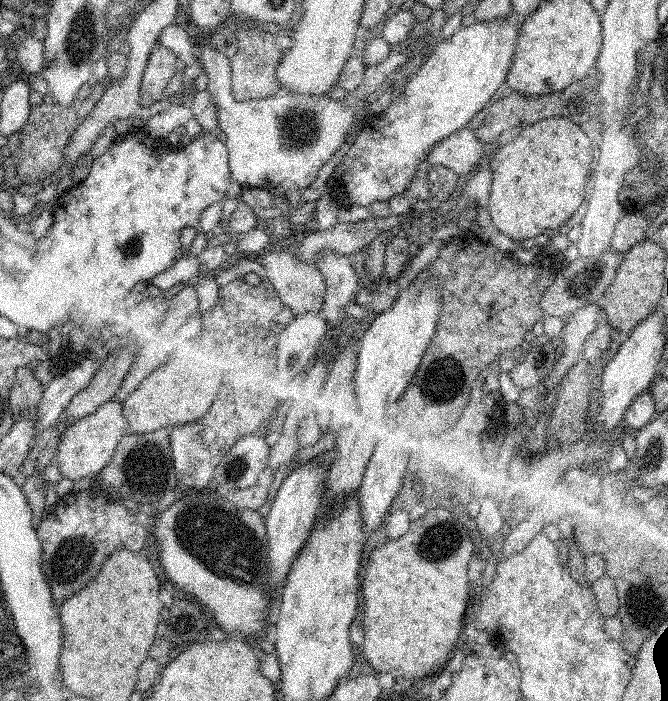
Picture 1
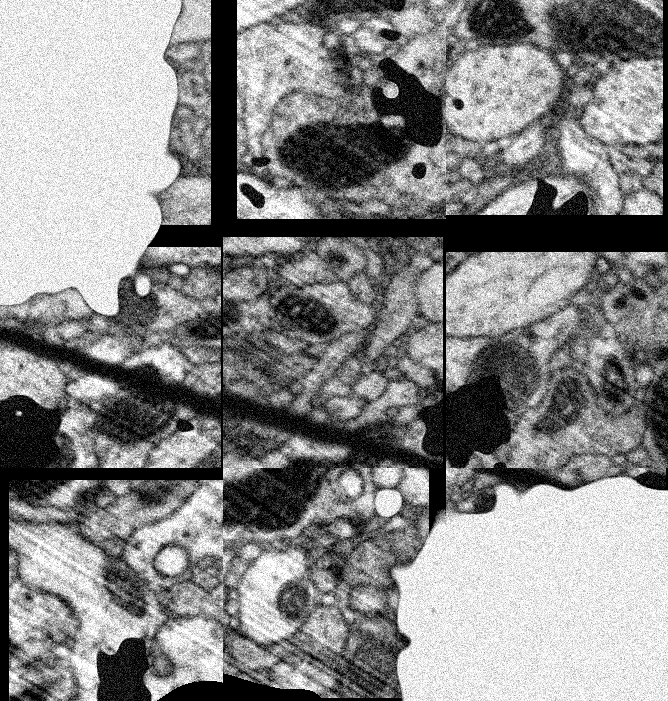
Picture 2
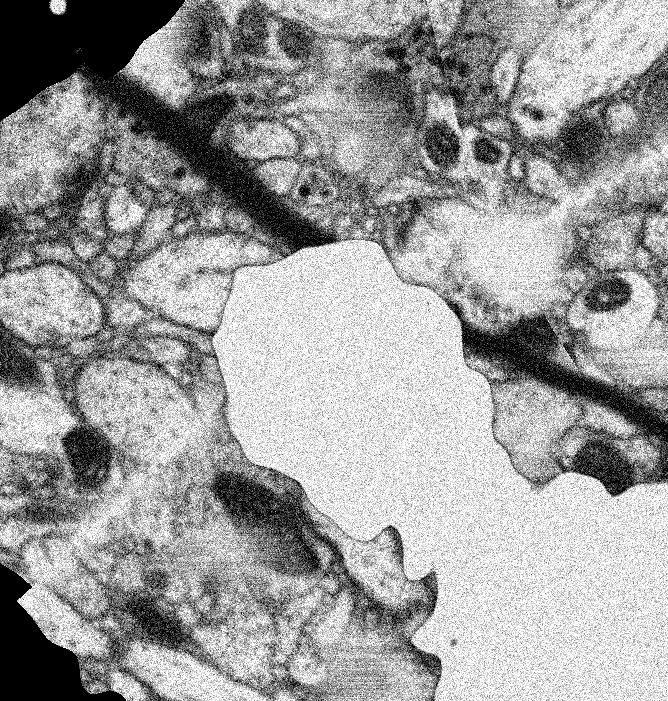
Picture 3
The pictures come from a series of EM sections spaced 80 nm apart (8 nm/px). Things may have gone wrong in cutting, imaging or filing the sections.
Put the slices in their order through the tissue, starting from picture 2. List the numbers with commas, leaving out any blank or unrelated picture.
2, 3, 1

